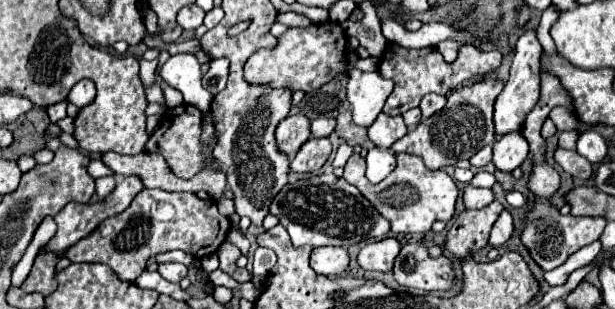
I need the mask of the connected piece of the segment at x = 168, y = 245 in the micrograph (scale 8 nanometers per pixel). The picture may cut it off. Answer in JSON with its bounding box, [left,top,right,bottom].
[64,189,230,283]

